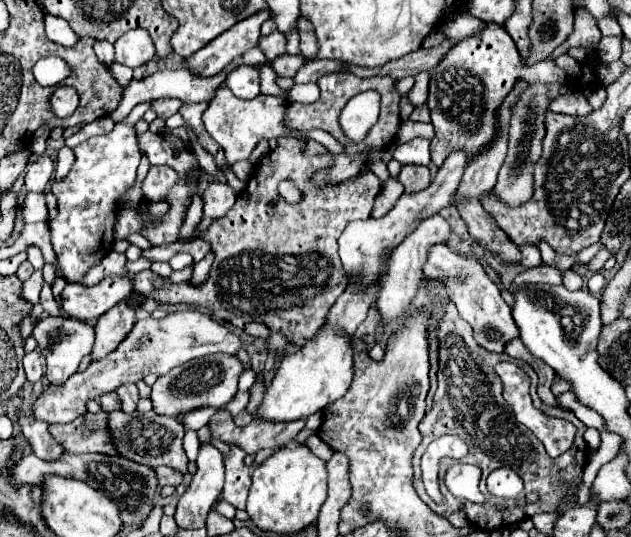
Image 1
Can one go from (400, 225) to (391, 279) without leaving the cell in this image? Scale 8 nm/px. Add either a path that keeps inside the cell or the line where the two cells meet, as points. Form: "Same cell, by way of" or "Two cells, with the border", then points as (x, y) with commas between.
Two cells, with the border (386, 261), (386, 258), (404, 242), (406, 236), (411, 234), (422, 220), (434, 214), (439, 214)

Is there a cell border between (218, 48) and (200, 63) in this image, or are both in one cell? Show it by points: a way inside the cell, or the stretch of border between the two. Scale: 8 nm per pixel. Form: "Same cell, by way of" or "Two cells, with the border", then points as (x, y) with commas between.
Same cell, by way of (203, 56)

